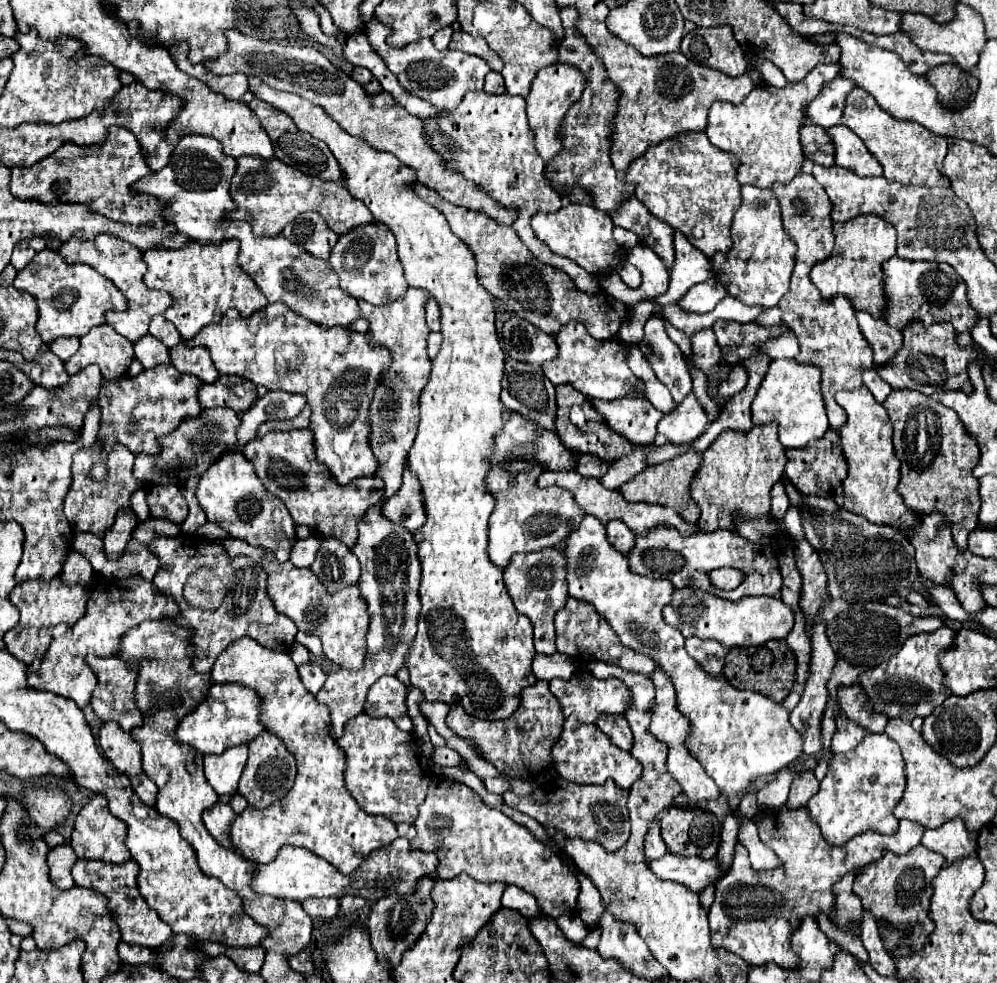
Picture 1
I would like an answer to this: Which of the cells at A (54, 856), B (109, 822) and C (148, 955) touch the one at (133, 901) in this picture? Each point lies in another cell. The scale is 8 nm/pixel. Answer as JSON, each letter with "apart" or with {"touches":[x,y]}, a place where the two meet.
{"A":{"touches":[72,874]},"B":{"touches":[104,861]},"C":{"touches":[137,945]}}

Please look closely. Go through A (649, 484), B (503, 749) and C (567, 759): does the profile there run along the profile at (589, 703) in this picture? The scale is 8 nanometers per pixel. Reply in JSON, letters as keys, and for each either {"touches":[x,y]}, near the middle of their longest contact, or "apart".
{"A":"apart","B":{"touches":[556,699]},"C":{"touches":[580,721]}}

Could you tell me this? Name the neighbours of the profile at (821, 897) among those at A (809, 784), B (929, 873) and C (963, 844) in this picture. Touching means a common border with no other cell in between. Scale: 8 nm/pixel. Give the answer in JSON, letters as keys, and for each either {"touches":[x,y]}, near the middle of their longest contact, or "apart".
{"A":{"touches":[794,808]},"B":{"touches":[890,851]},"C":{"touches":[922,836]}}

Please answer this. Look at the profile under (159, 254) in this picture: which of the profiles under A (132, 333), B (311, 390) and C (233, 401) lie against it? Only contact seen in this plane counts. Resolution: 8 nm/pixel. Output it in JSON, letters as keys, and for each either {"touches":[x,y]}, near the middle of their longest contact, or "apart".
{"A":{"touches":[155,288]},"B":{"touches":[223,317]},"C":"apart"}

